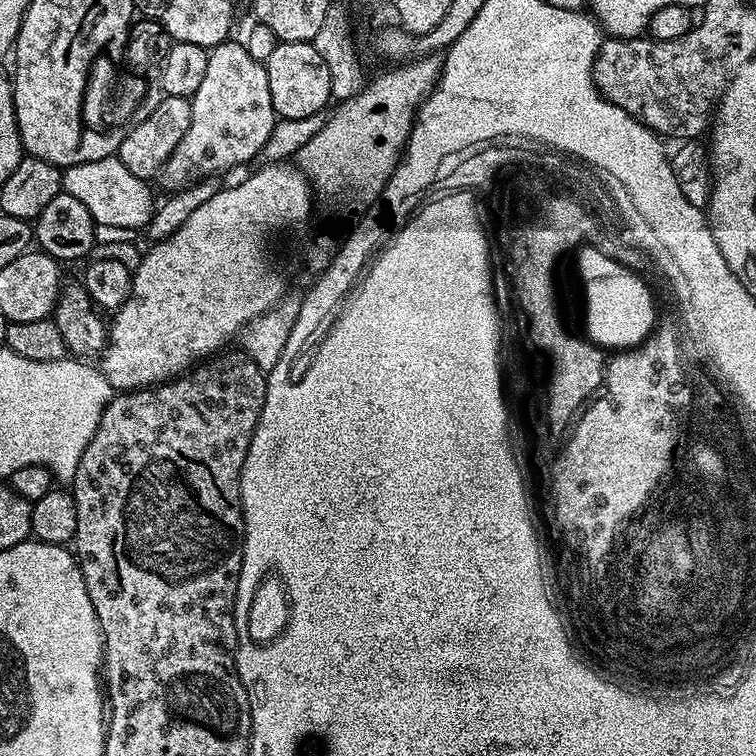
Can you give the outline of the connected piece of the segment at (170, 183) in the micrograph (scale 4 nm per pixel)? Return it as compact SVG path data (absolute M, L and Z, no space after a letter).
M229 38L218 47L211 49L206 62L206 74L202 78L198 90L191 96L192 113L190 114L190 130L174 146L174 154L160 167L158 183L165 188L165 193L173 194L184 188L192 187L200 180L208 177L219 177L219 172L228 174L234 166L252 161L263 148L278 121L274 106L270 102L270 78L266 78L264 64L250 58L243 43L239 39Z

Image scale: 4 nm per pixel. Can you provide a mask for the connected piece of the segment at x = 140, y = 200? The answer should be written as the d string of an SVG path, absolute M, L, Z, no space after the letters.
M119 155L100 158L95 162L79 163L61 173L61 187L83 202L97 224L120 226L134 230L147 227L155 214L156 201L148 188L149 183L140 180L122 165Z

